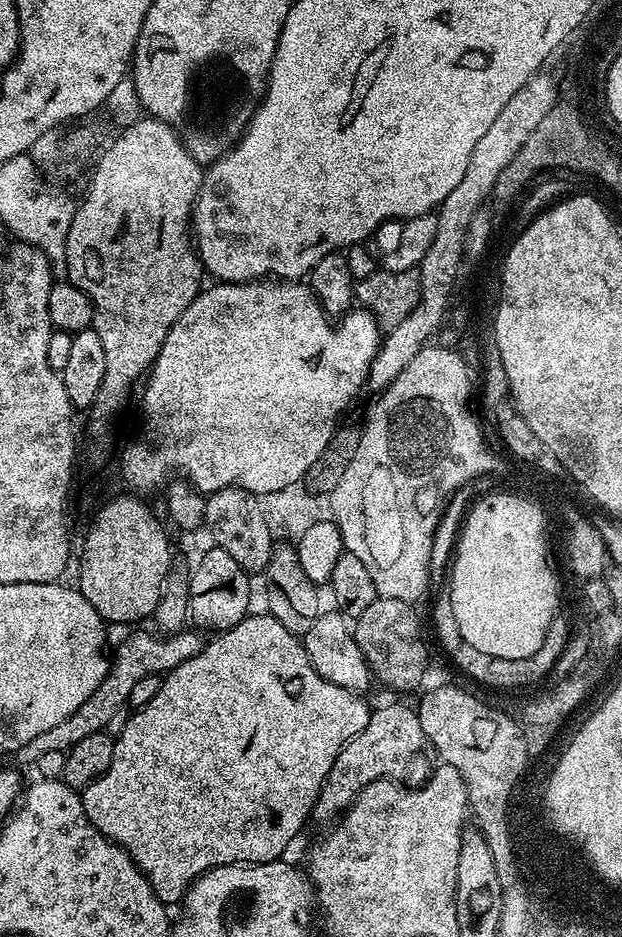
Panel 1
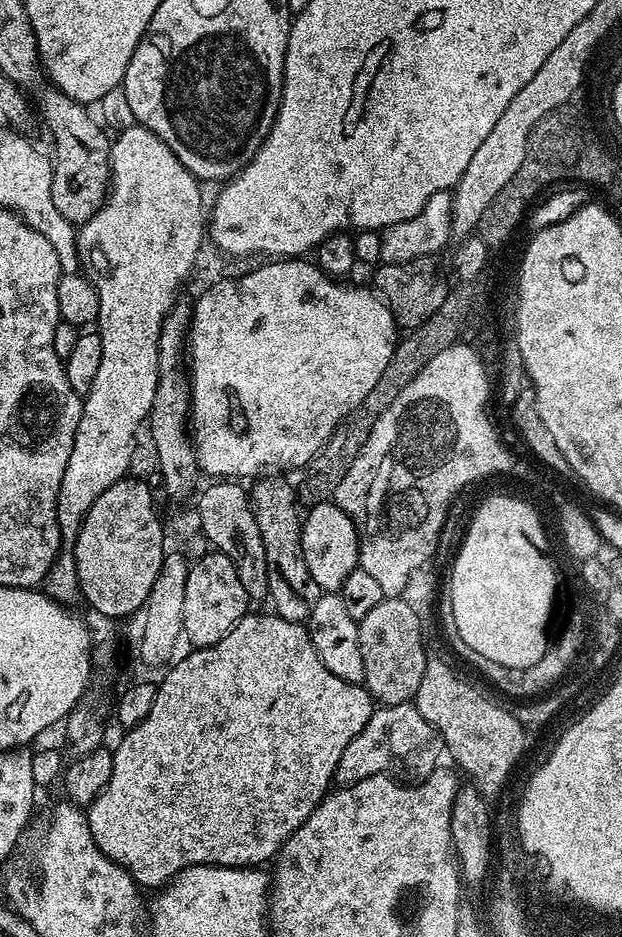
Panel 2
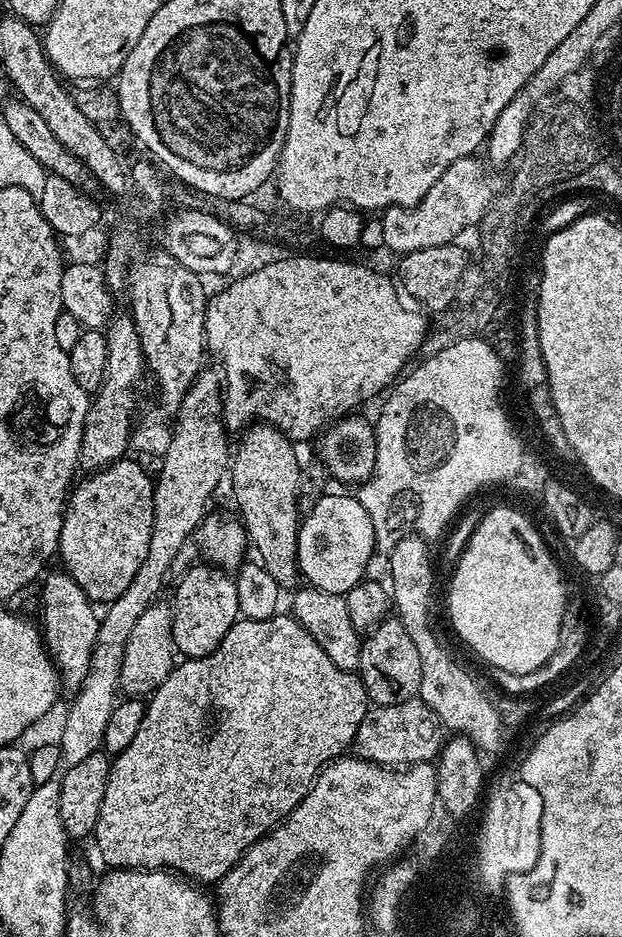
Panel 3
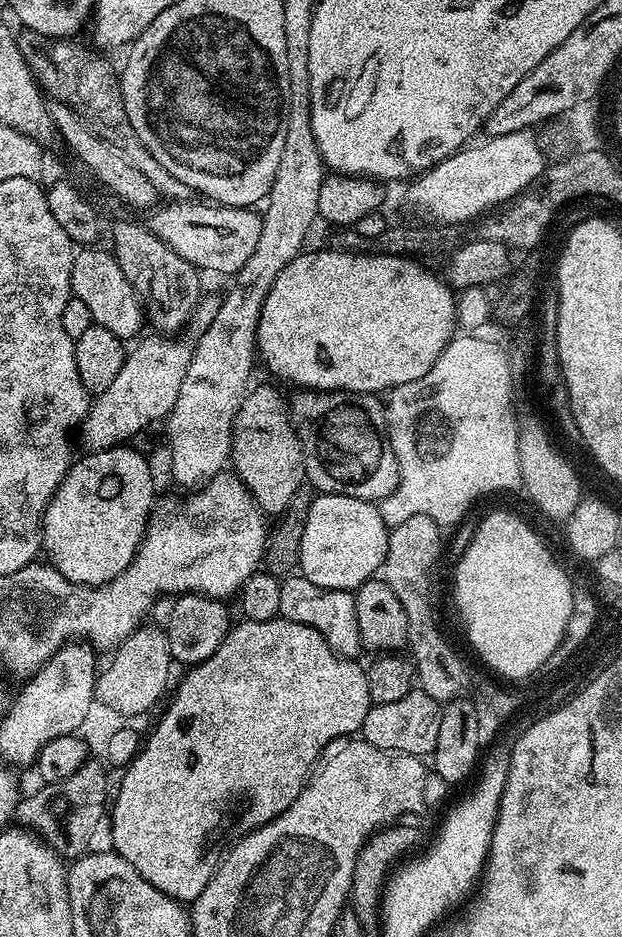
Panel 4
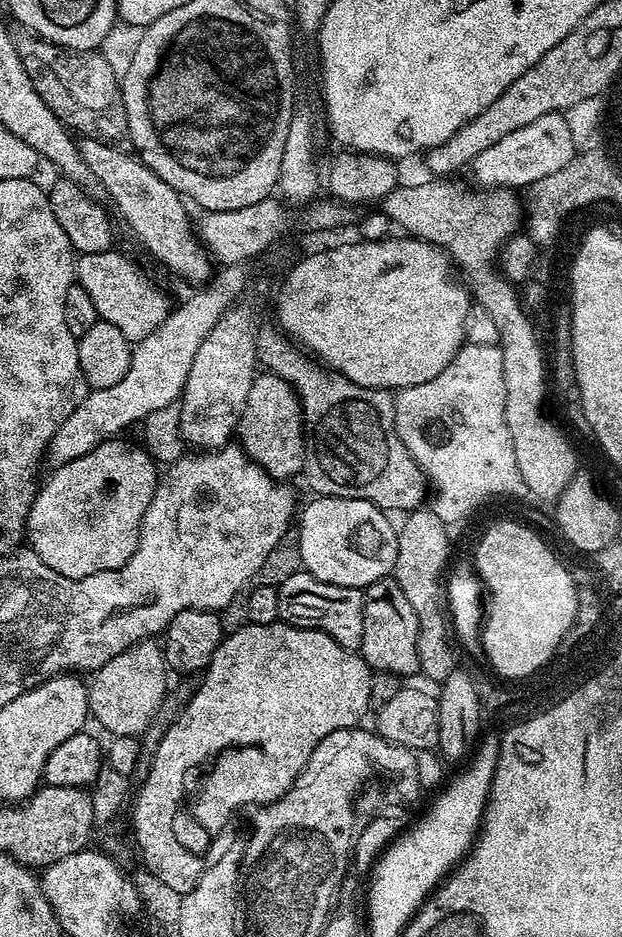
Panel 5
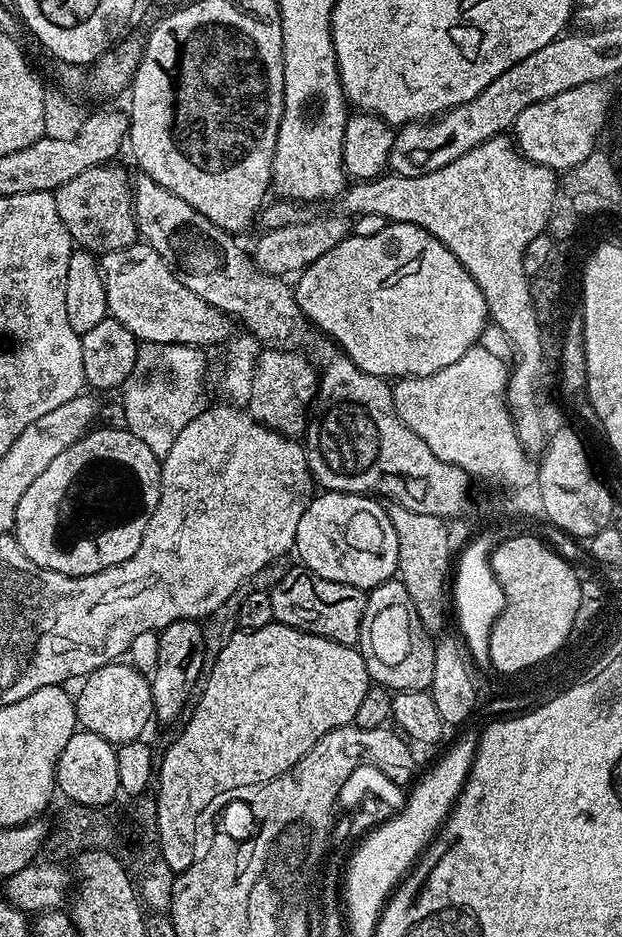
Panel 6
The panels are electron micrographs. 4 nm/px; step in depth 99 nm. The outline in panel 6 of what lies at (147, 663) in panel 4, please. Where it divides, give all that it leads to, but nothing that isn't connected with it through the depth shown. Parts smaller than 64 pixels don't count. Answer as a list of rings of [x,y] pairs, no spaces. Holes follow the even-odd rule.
[[[113,662],[94,670],[90,675],[83,677],[80,693],[75,693],[76,722],[83,731],[93,732],[102,738],[106,738],[117,746],[129,744],[132,740],[141,739],[145,734],[144,727],[148,719],[153,719],[152,710],[152,686],[147,675],[144,676],[136,668],[131,668],[125,662]]]

